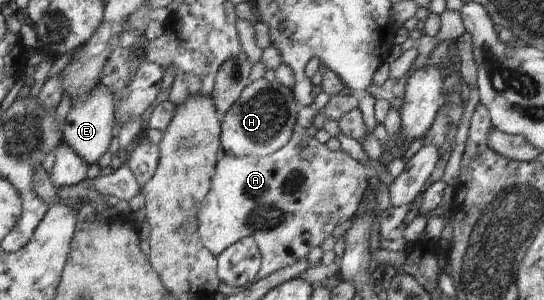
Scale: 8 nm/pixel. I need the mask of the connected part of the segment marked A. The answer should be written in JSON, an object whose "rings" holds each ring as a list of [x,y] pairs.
{"rings":[[[293,133],[283,148],[263,158],[235,157],[223,149],[217,155],[211,186],[197,217],[198,233],[205,248],[216,257],[237,241],[254,238],[262,256],[257,281],[307,258],[337,226],[351,221],[368,186],[369,167],[342,150],[331,151],[306,133]]]}

